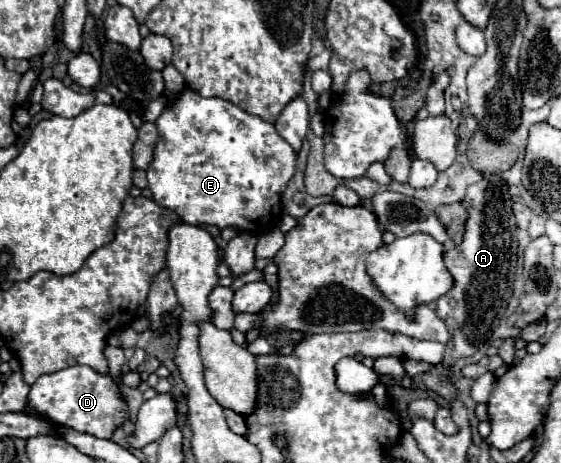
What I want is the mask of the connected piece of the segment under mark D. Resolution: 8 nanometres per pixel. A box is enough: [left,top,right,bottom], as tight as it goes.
[29,365,129,439]

